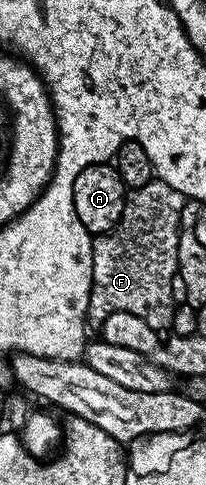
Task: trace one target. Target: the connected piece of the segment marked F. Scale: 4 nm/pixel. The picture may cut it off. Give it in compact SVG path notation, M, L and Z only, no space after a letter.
M160 179L128 190L119 223L110 233L93 239L90 322L100 323L114 315L130 313L138 322L153 329L165 329L172 323L181 216L186 200L175 187Z

